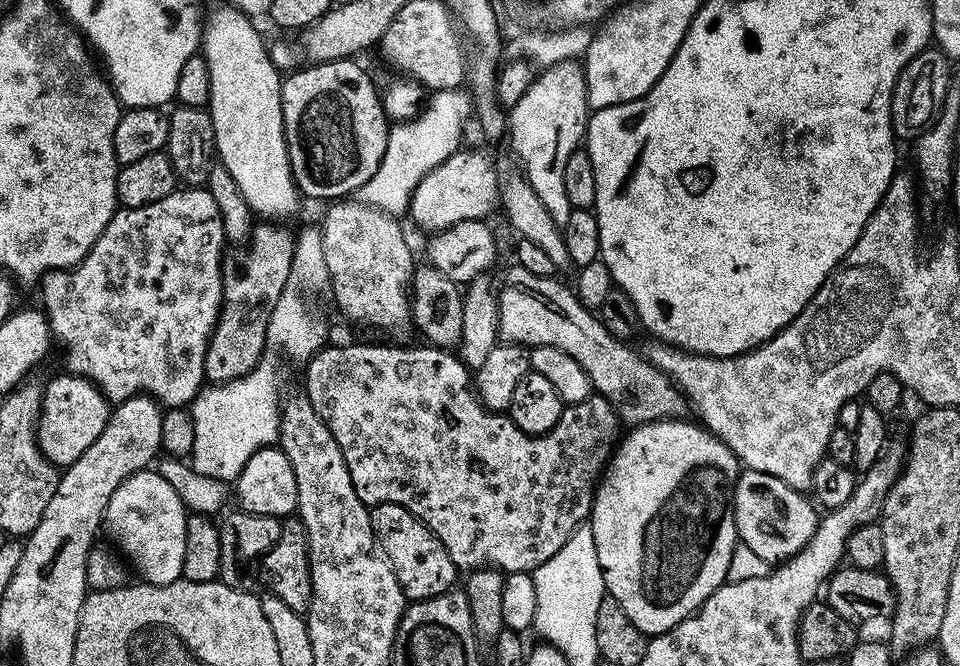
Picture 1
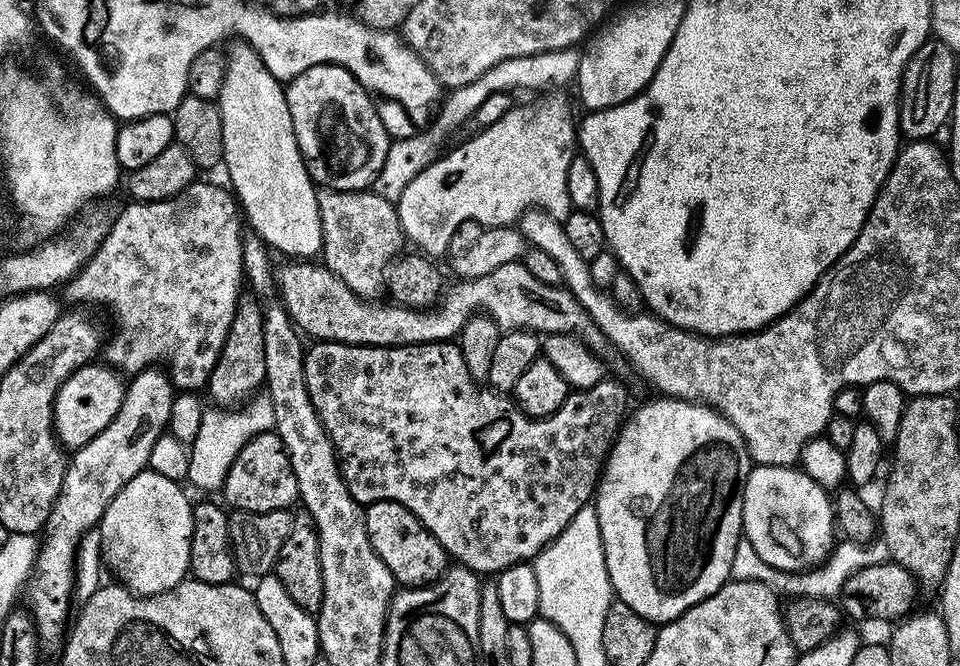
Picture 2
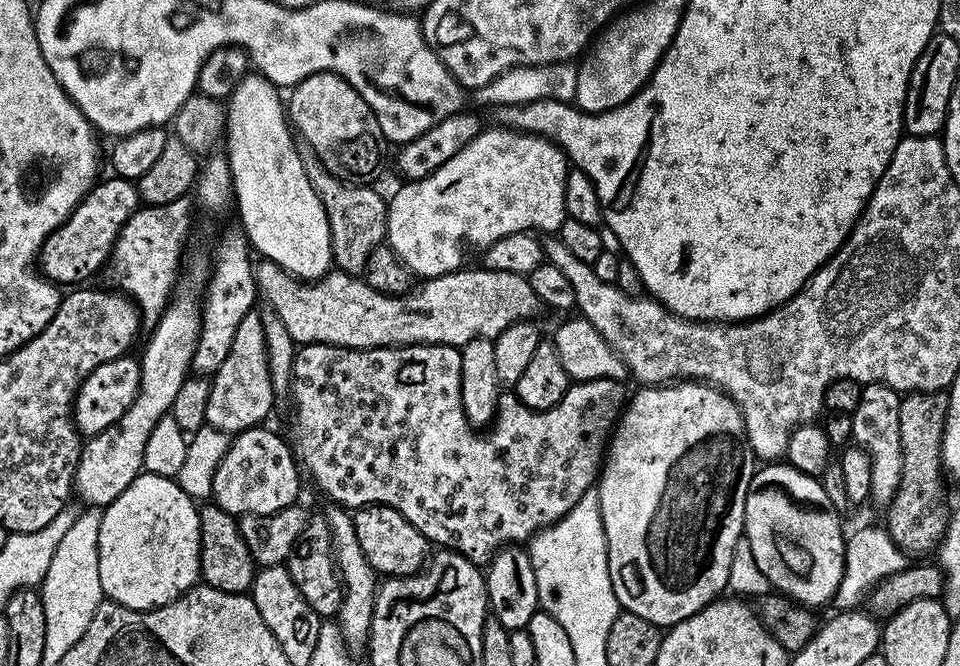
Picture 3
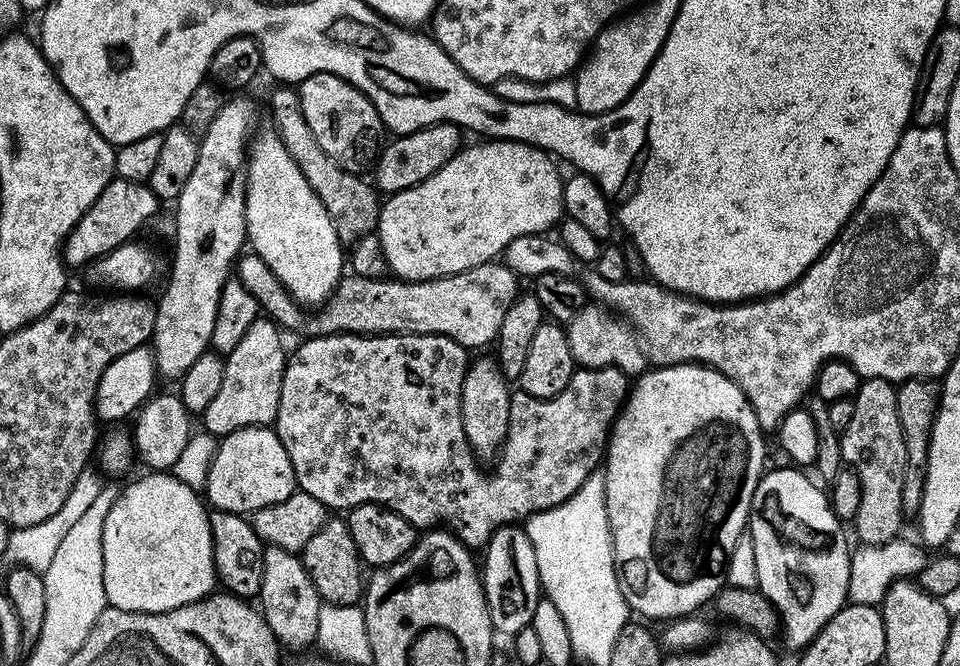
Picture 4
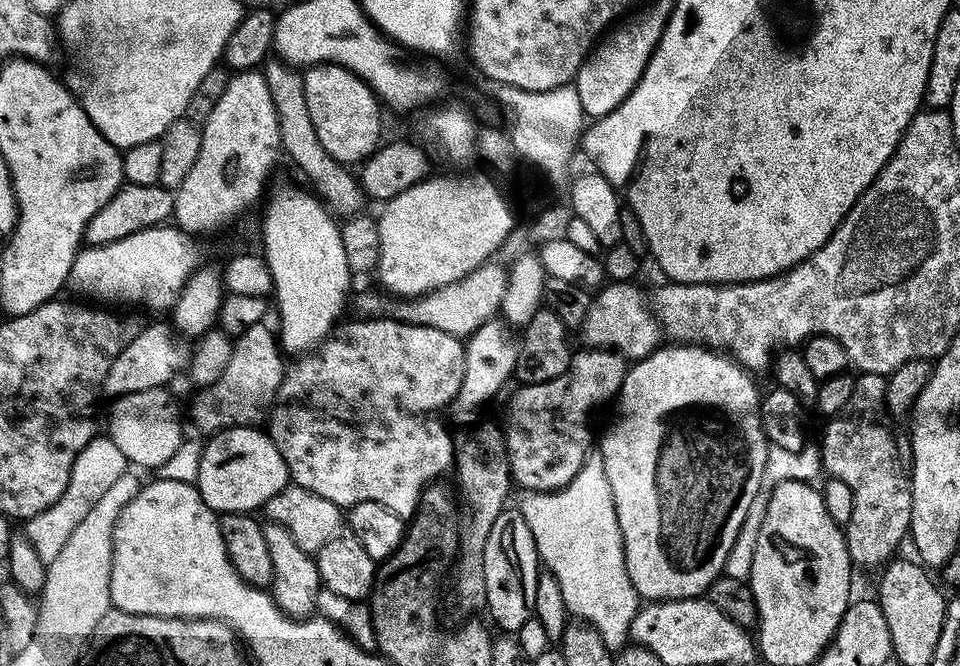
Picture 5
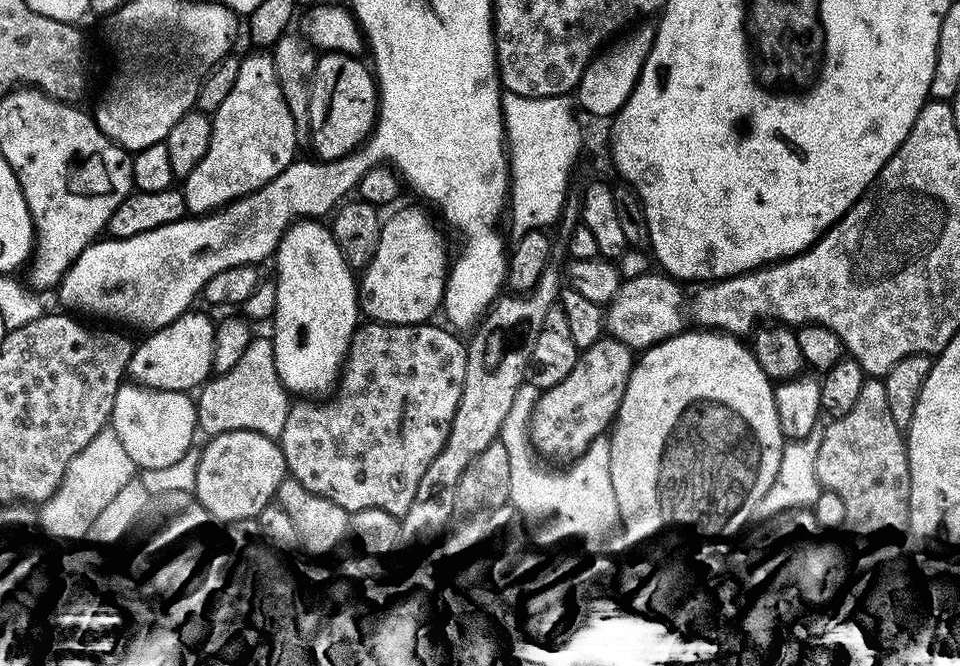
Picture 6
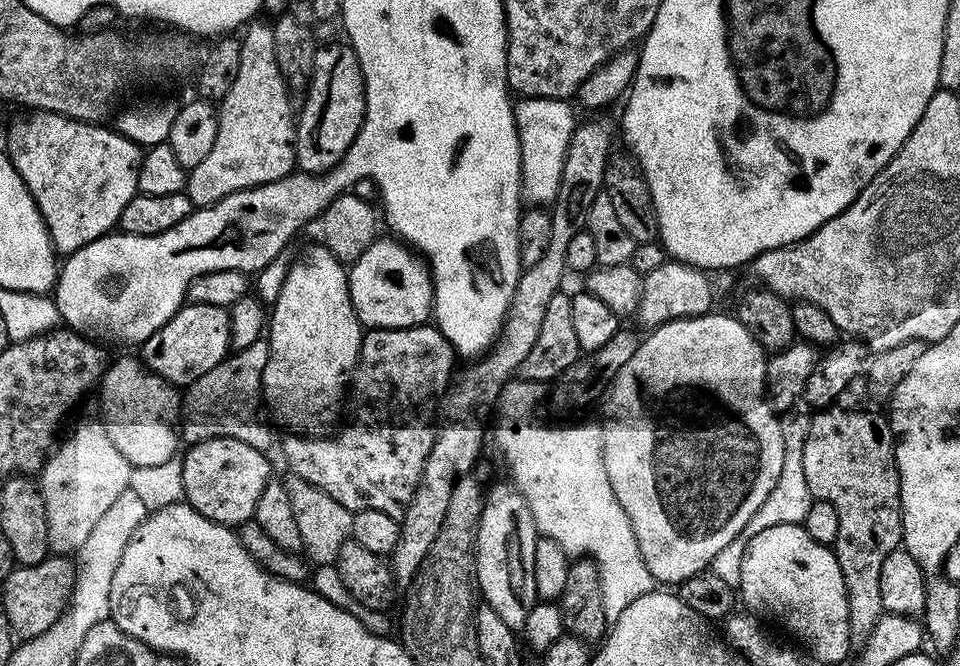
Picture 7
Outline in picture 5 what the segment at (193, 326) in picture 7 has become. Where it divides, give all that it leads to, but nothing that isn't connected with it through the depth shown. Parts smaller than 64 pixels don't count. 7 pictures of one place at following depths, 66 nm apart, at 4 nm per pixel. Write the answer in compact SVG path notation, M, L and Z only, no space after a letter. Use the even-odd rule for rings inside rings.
M171 323L152 324L141 327L140 333L126 346L122 354L112 363L107 391L116 392L117 397L130 396L139 392L154 392L163 389L176 375L183 373L190 364L190 348L184 345L185 341L178 338Z

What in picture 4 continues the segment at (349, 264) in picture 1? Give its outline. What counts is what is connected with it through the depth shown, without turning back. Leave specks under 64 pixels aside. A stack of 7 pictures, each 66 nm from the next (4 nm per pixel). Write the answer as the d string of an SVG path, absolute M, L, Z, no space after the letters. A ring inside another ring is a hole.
M276 86L272 97L268 100L268 108L272 111L274 131L279 136L282 146L290 153L290 158L298 162L298 170L306 174L306 182L310 182L310 190L318 194L322 206L326 206L326 214L334 222L334 230L338 234L341 245L351 246L364 236L375 233L380 223L381 197L377 189L363 175L348 172L318 142L314 139L314 133L310 126L306 126L306 116L302 114L302 102L299 91L292 86Z

